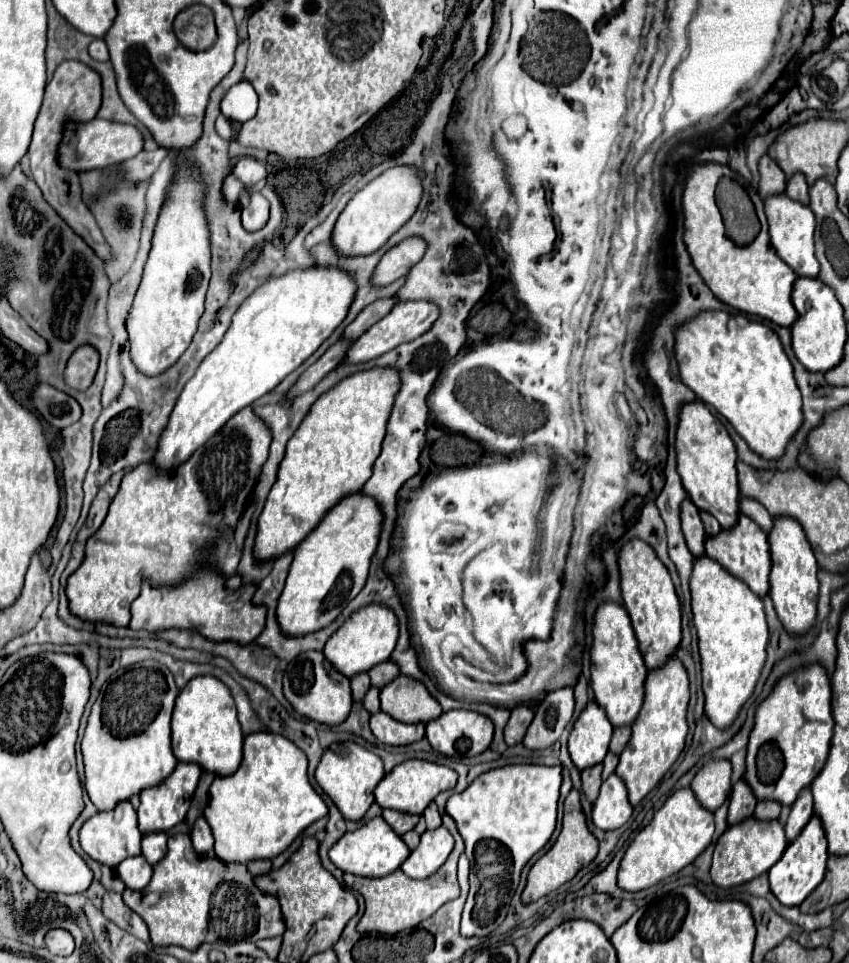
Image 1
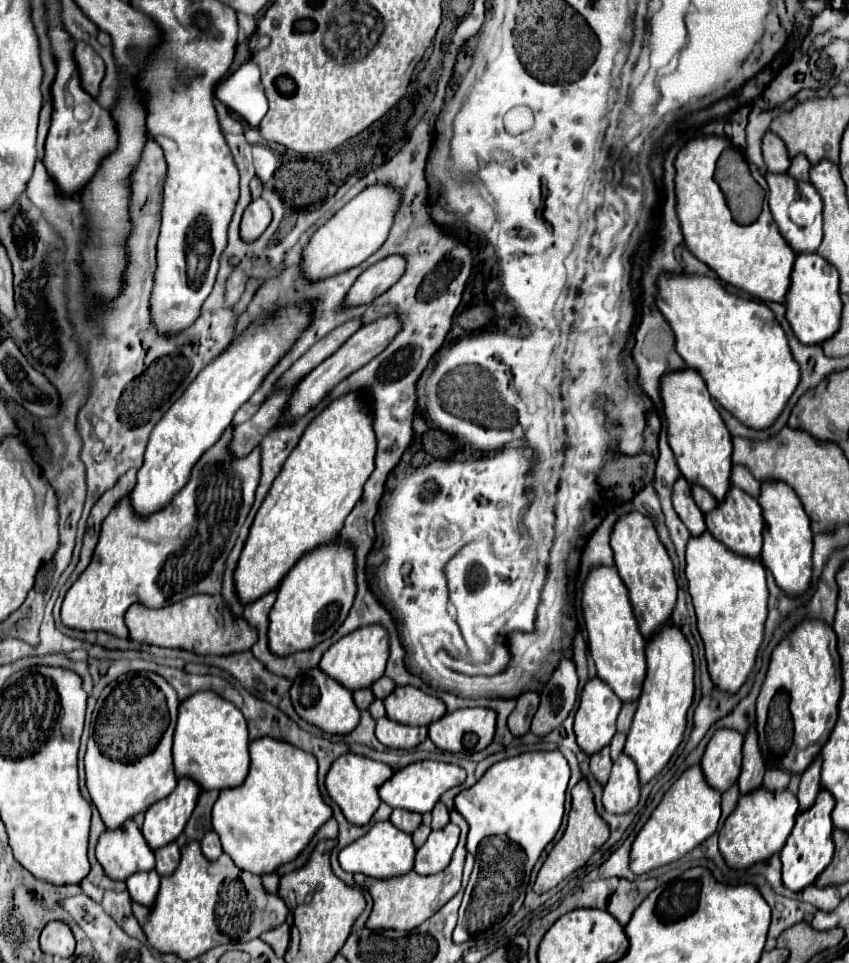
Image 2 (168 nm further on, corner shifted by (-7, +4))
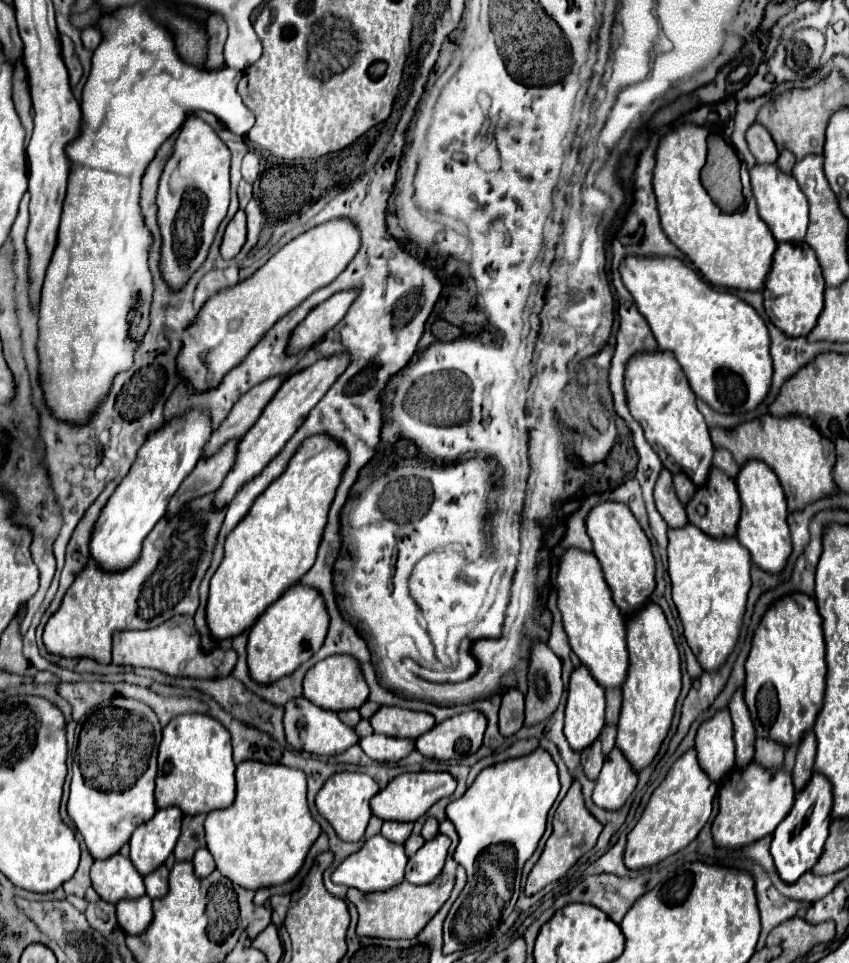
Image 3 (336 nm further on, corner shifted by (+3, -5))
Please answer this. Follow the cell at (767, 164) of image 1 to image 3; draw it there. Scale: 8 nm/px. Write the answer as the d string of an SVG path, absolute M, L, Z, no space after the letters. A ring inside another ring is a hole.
M754 122L748 128L748 132L746 132L746 140L748 140L750 152L754 154L756 162L760 162L760 164L772 164L772 162L776 162L778 150L774 146L772 136L768 134L768 130L762 124Z

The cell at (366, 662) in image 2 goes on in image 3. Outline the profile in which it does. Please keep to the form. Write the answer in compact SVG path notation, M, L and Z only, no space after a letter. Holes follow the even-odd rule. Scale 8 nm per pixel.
M332 656L326 660L320 660L304 680L304 694L306 700L316 704L318 708L330 710L330 712L342 712L350 708L360 708L368 698L368 688L364 682L362 672L358 672L358 664L354 660L346 660L346 656Z

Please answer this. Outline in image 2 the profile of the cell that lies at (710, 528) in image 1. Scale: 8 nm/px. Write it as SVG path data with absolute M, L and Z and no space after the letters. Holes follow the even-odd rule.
M698 485L692 487L692 497L694 497L694 501L696 501L696 505L700 507L702 513L710 513L718 505L718 501L704 487L698 487Z

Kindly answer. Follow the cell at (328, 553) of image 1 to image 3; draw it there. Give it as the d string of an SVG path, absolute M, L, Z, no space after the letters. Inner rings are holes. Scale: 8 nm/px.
M294 584L288 588L274 606L270 606L248 632L248 672L258 684L272 684L282 676L292 674L300 664L312 658L322 646L326 636L328 616L322 596L314 588Z

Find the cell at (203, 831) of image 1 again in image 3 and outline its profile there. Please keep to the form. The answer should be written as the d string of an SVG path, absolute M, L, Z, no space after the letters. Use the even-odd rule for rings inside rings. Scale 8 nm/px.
M200 848L200 850L194 854L192 864L194 864L194 872L196 872L196 876L198 876L200 880L202 880L202 878L208 878L208 876L216 870L214 858L212 858L212 854L210 854L206 848Z

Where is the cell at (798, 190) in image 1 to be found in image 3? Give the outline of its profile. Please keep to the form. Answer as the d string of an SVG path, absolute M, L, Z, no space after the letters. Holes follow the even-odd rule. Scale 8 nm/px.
M782 150L782 152L780 152L780 156L778 156L778 160L776 160L778 168L782 168L782 172L786 172L786 174L790 174L790 172L792 172L794 162L796 162L796 158L794 158L794 154L792 154L790 150Z

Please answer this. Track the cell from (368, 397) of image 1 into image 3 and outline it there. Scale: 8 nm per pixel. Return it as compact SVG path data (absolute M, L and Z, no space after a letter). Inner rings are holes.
M310 436L298 448L286 472L262 492L244 520L228 534L224 560L210 580L206 606L206 624L216 642L252 628L264 610L312 568L342 466L346 466L346 450L336 440Z

